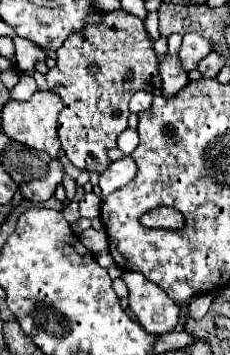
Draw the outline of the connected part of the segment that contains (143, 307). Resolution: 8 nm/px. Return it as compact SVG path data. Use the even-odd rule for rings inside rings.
M123 271L121 279L129 287L129 309L135 313L137 321L149 333L173 331L179 319L179 305L167 297L167 293L147 281L141 273Z

